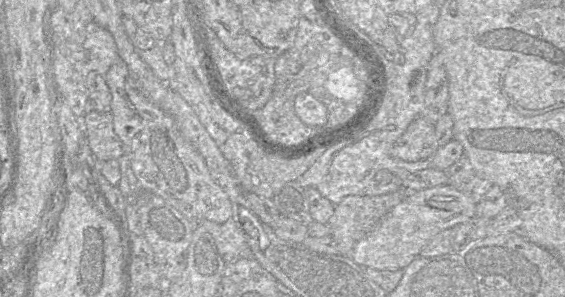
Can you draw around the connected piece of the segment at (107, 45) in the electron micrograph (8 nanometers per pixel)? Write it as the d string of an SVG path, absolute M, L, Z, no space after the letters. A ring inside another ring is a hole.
M90 22L81 45L88 53L86 62L74 63L76 69L86 76L90 71L104 75L117 62L123 62L117 52L112 35L103 27Z

